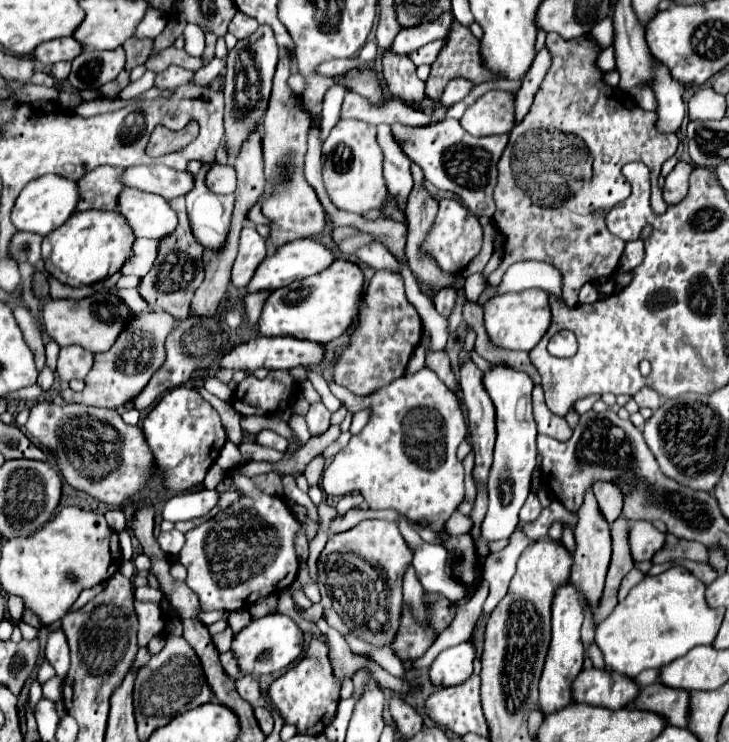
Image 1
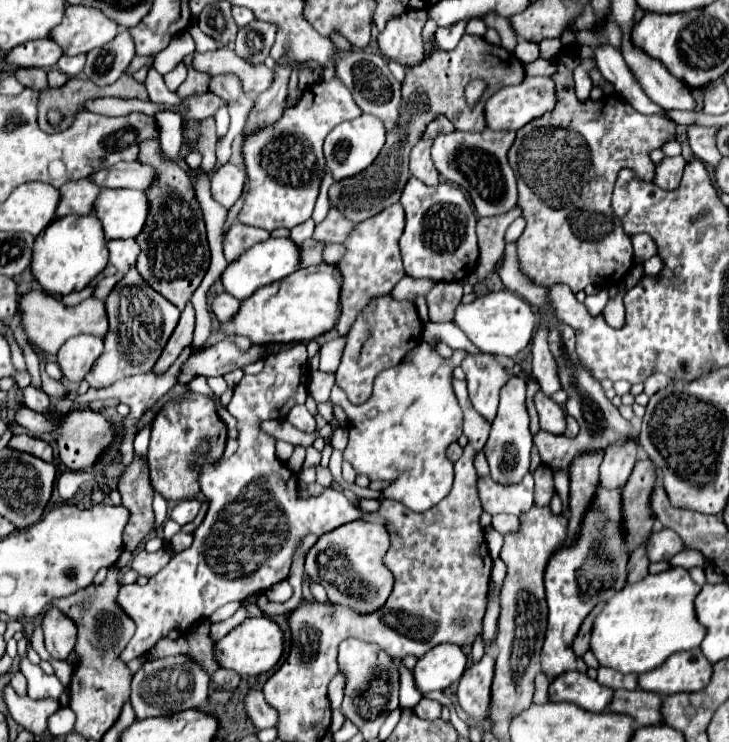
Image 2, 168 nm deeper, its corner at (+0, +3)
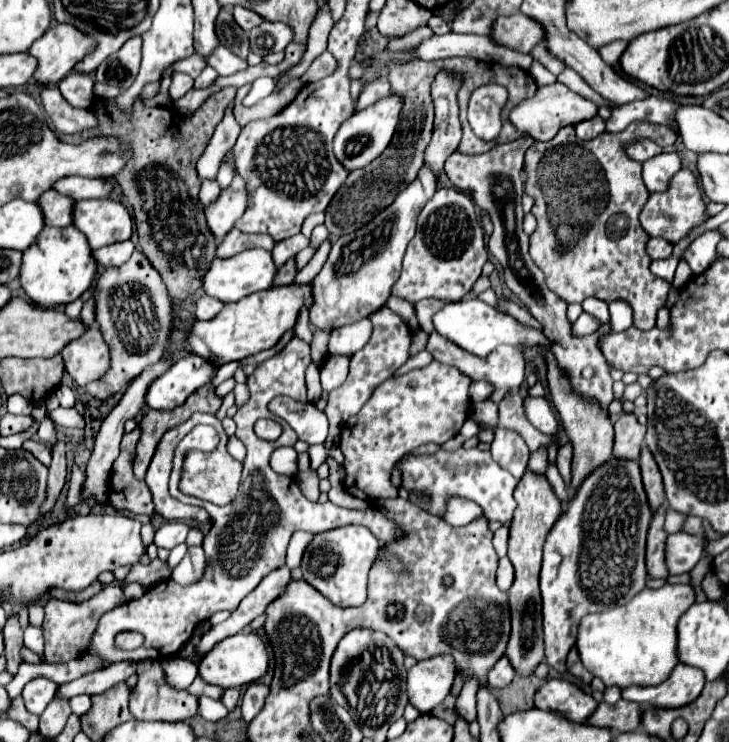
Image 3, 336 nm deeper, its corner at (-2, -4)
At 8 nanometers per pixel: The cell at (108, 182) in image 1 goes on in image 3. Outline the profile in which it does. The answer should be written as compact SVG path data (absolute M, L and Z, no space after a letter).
M49 189L39 199L39 205L43 205L43 215L49 227L73 225L73 207L75 207L73 197L67 197L63 193L57 193L55 189Z

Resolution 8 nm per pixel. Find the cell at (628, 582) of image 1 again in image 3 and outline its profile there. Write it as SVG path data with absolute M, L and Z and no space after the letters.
M665 507L659 509L659 513L653 515L651 527L647 531L647 551L645 551L645 565L649 577L667 577L665 567L665 539L667 533L663 531L663 517Z

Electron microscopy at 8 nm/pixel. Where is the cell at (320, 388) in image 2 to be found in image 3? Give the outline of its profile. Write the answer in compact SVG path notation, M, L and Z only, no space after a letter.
M327 357L321 365L321 387L325 393L331 393L339 385L343 385L349 369L349 357Z

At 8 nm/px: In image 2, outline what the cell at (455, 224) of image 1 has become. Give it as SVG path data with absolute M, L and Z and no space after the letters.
M411 178L401 194L401 204L407 214L407 226L399 242L405 274L435 282L459 282L467 278L479 258L475 234L477 214L469 196L449 182L425 186L417 178Z

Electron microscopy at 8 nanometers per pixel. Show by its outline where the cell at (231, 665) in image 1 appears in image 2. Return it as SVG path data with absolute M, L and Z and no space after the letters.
M219 668L213 676L211 676L211 686L215 690L235 690L241 682L239 674L235 674L233 670L225 670L225 668Z

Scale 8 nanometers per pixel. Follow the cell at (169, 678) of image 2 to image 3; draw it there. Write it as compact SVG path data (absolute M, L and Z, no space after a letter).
M157 661L137 663L137 675L139 675L139 681L137 681L137 685L131 693L131 703L129 703L129 709L135 715L135 719L139 719L139 721L149 721L149 719L155 719L155 721L185 721L185 719L191 719L191 717L197 715L199 699L185 689L171 687Z

